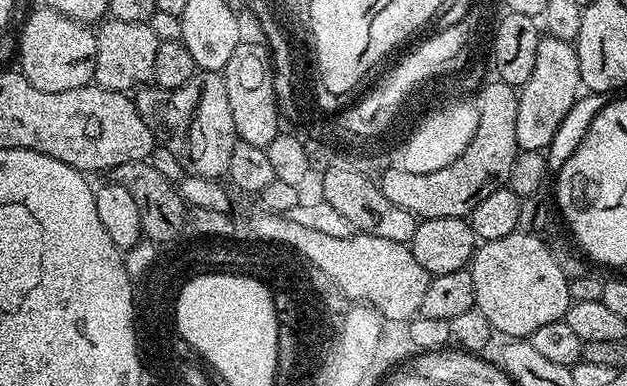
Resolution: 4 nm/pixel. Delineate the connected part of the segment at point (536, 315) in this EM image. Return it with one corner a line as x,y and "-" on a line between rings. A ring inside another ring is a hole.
521,230
508,234
508,238
496,238
479,243
474,249
474,259
468,265
472,274
472,287
476,290
474,307
488,318
495,333
506,338
529,338
540,326
548,326
548,322
563,319
572,303
570,298
570,281
564,270
556,266
556,258
548,250
548,246
537,234

